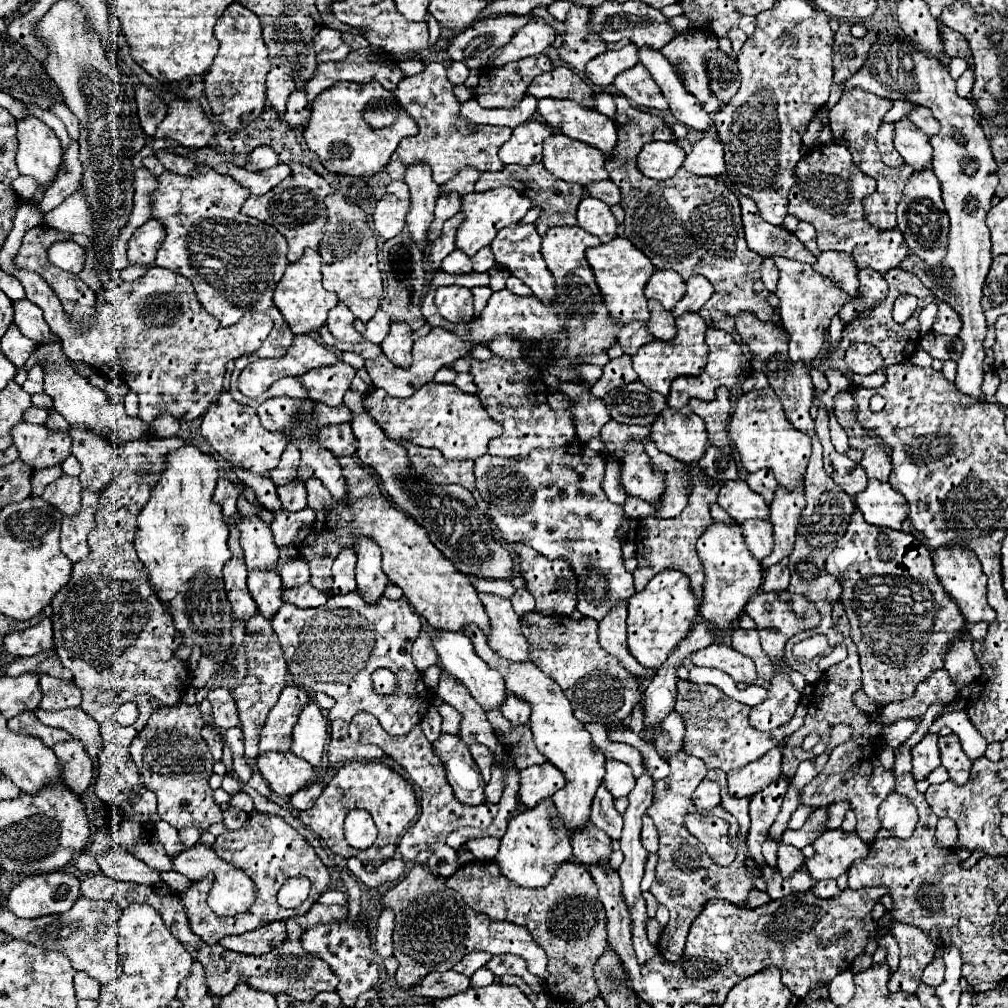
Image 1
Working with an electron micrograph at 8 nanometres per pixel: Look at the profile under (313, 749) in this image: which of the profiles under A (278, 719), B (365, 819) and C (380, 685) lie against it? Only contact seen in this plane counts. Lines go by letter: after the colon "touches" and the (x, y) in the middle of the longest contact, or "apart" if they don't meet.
A: touches (294, 725)
B: apart
C: apart

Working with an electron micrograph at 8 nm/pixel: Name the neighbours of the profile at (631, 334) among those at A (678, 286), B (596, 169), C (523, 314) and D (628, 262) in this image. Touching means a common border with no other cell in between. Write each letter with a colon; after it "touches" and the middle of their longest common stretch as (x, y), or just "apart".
A: apart
B: apart
C: touches (618, 332)
D: touches (633, 321)

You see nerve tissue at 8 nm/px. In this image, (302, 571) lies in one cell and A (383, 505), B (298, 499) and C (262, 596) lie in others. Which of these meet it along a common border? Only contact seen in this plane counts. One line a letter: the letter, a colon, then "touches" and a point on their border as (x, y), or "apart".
A: touches (308, 566)
B: apart
C: touches (280, 579)

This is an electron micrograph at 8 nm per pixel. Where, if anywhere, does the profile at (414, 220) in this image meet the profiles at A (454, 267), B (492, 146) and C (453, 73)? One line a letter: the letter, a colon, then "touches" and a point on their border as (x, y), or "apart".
A: apart
B: touches (430, 167)
C: apart

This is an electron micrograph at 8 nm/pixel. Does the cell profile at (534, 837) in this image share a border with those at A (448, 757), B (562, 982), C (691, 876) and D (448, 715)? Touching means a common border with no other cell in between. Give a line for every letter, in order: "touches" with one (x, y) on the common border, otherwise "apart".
A: apart
B: touches (526, 886)
C: apart
D: apart

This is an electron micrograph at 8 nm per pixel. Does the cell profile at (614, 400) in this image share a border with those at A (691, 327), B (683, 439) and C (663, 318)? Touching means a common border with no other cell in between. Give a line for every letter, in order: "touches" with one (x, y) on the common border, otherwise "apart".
A: touches (651, 389)
B: touches (658, 416)
C: apart

